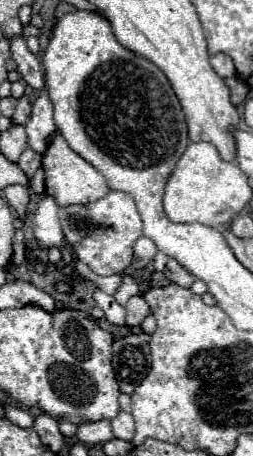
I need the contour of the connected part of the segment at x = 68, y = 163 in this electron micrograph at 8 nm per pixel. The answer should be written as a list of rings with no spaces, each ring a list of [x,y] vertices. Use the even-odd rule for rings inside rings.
[[[61,133],[53,135],[47,151],[43,153],[43,171],[45,171],[45,191],[61,207],[65,207],[65,205],[93,203],[93,201],[105,197],[105,193],[109,193],[105,177],[91,163],[87,163],[81,155],[77,155],[67,145],[67,141],[61,137]]]

